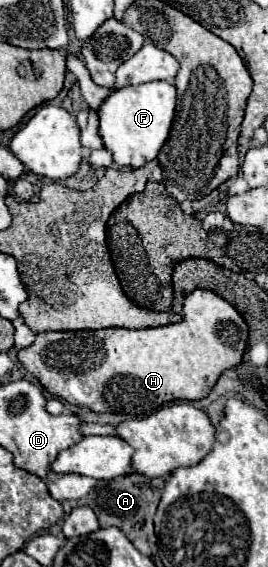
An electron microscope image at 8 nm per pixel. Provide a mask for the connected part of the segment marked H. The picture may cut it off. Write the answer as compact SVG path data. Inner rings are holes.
M195 289L185 297L183 303L183 319L175 325L155 327L155 329L99 329L99 331L49 331L39 333L35 341L17 351L17 359L21 365L33 373L41 385L49 389L55 397L69 401L71 405L85 405L95 413L125 413L125 415L149 415L157 411L163 403L171 403L175 399L181 401L197 401L209 395L215 381L225 369L231 369L241 363L245 343L247 343L247 323L229 305L225 299L207 289ZM109 383L109 403L79 403L89 401L91 395L99 395Z

